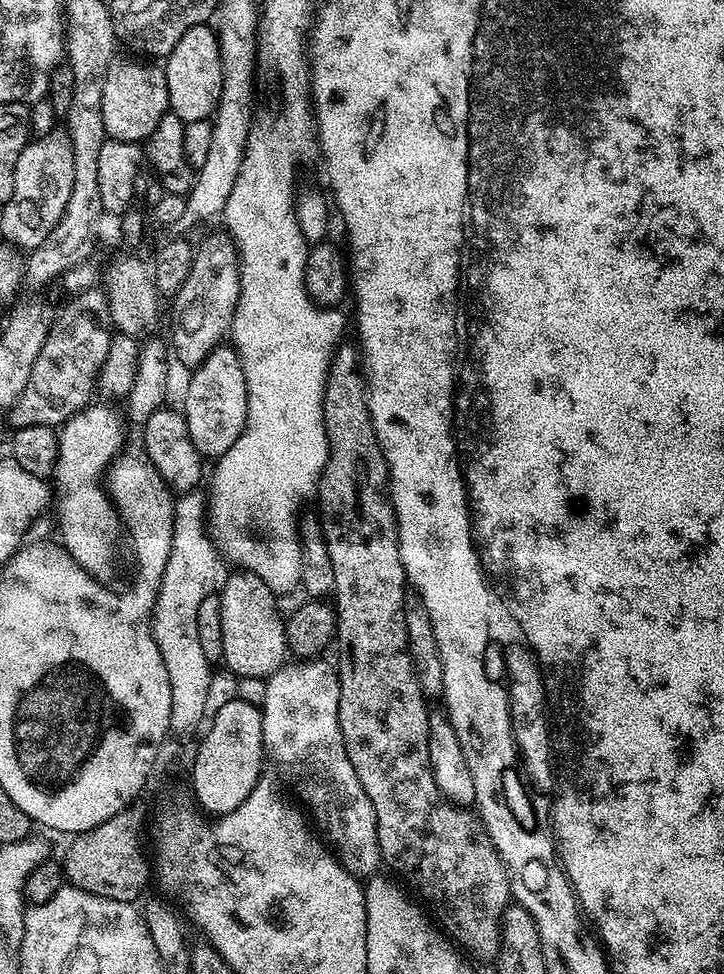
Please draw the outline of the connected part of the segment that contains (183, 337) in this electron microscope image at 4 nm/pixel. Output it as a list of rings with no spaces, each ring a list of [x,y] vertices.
[[[219,230],[213,234],[212,238],[205,244],[204,248],[200,247],[195,251],[194,259],[192,261],[192,269],[190,274],[186,274],[186,282],[182,282],[182,286],[179,290],[176,291],[176,295],[171,297],[170,304],[172,304],[172,338],[170,337],[171,347],[176,349],[178,358],[181,359],[181,362],[188,367],[188,369],[195,370],[203,364],[204,360],[207,359],[208,355],[213,352],[218,347],[221,347],[222,341],[220,340],[229,335],[232,319],[236,313],[236,303],[240,297],[240,266],[238,263],[238,257],[236,255],[236,245],[233,244],[231,237],[228,235],[227,231]]]

